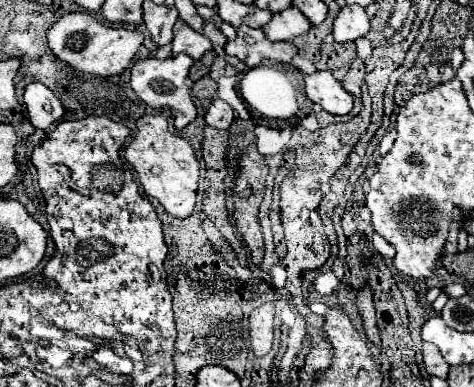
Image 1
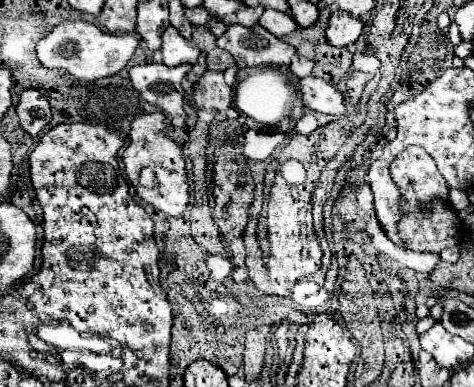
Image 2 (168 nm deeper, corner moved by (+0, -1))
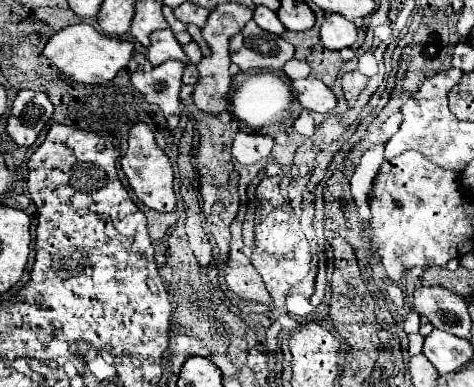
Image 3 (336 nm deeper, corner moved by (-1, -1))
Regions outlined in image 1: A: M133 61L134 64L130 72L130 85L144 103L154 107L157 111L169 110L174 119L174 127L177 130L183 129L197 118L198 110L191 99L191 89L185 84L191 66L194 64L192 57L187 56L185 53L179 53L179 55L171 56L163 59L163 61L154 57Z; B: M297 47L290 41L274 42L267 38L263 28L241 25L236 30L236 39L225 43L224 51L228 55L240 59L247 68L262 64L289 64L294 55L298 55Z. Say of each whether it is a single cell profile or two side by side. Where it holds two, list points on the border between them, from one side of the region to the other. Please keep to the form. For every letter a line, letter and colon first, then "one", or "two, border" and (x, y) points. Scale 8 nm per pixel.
A: one
B: one

